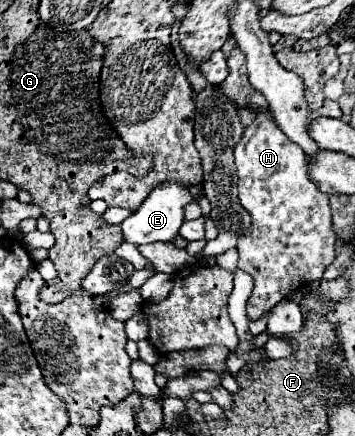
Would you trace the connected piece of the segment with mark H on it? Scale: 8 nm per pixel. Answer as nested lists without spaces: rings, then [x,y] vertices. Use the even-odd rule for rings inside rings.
[[[259,113],[255,121],[245,129],[241,143],[235,147],[235,165],[239,175],[239,201],[251,215],[249,231],[241,235],[237,241],[237,251],[239,251],[237,269],[253,277],[255,287],[253,295],[247,301],[247,317],[249,321],[257,321],[265,313],[269,313],[279,301],[287,299],[289,293],[301,289],[299,285],[323,279],[325,269],[337,257],[335,253],[337,237],[331,227],[329,197],[323,191],[319,191],[315,183],[307,179],[307,167],[309,167],[307,155],[277,127],[277,123],[267,113]]]

